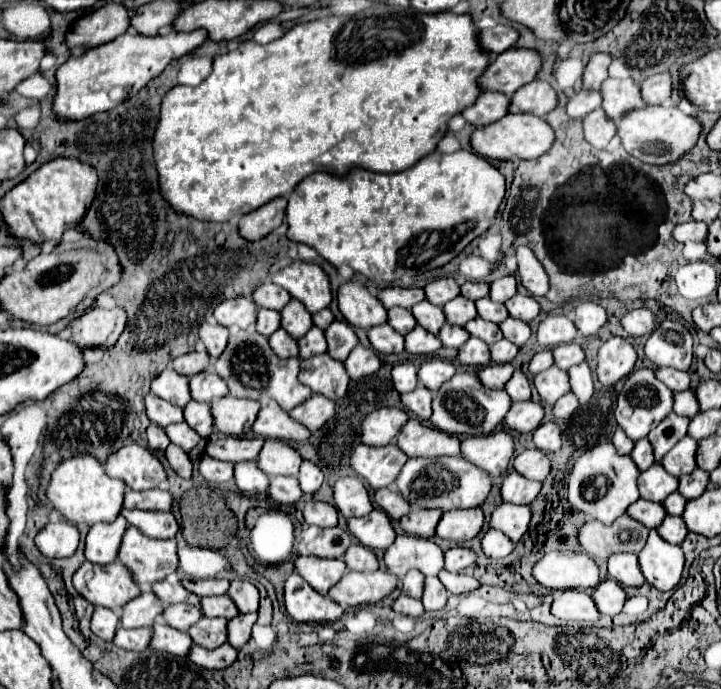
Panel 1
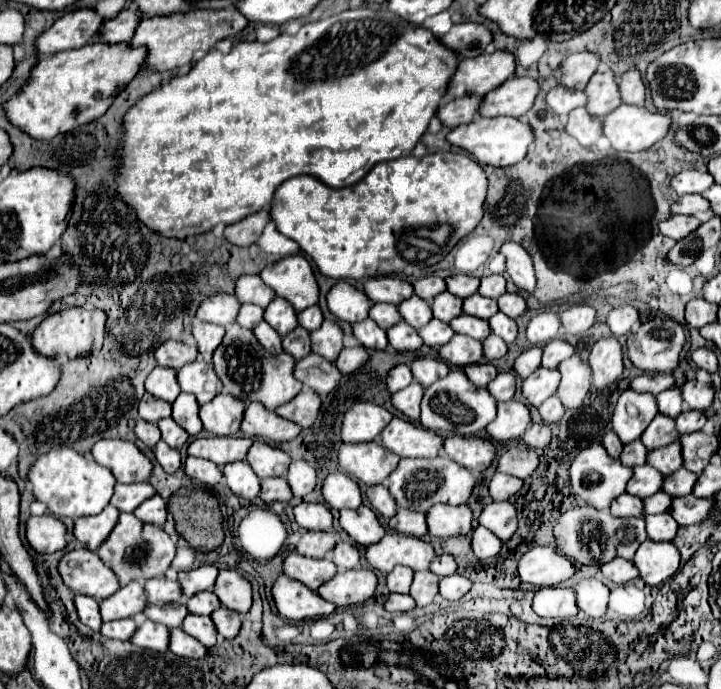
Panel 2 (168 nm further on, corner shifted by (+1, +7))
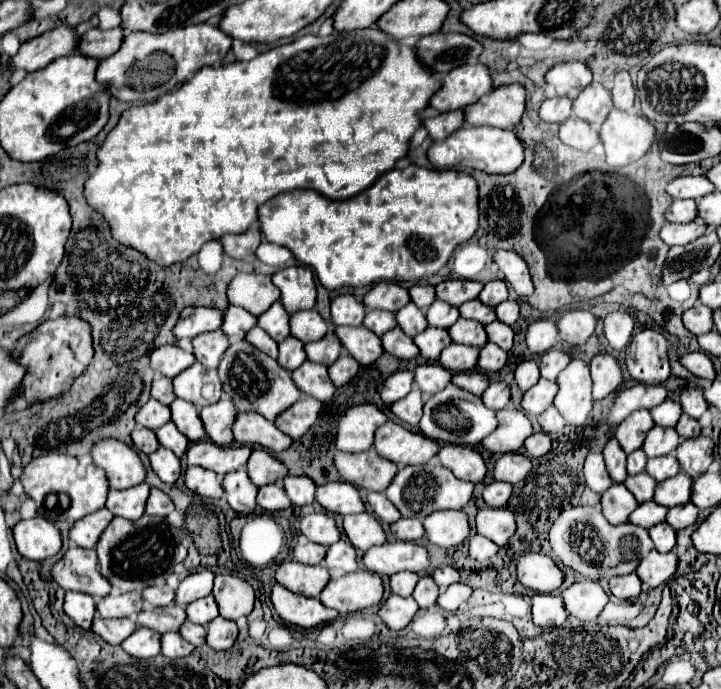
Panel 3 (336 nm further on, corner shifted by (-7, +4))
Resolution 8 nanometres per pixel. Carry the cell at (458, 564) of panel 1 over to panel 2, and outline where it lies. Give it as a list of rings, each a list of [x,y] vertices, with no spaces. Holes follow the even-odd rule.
[[[439,555],[433,559],[431,567],[429,567],[435,575],[439,577],[445,577],[445,575],[451,575],[457,571],[457,563],[455,563],[455,557],[453,555]]]

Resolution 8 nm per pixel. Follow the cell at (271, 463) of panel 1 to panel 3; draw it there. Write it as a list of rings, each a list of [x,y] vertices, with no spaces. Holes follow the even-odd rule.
[[[253,450],[253,454],[249,456],[247,474],[255,486],[281,482],[287,476],[285,464],[279,464],[279,460],[275,460],[273,454],[261,450]]]

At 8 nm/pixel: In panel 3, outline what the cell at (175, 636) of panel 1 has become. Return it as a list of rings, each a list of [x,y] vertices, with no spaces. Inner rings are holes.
[[[137,628],[129,638],[125,638],[121,642],[121,648],[139,660],[147,660],[153,658],[161,652],[161,634],[149,630],[149,628]]]

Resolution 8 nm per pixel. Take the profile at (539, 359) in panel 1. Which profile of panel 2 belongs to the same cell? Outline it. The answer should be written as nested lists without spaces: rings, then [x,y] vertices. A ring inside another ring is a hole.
[[[531,347],[527,351],[523,351],[517,359],[515,359],[515,371],[519,377],[529,377],[539,365],[541,365],[541,349],[539,347]]]

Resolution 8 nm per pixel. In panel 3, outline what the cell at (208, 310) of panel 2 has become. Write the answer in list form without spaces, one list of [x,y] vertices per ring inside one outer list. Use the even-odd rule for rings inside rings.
[[[183,308],[179,314],[179,322],[173,326],[173,336],[181,338],[195,338],[203,332],[211,332],[221,328],[221,310],[217,308]]]

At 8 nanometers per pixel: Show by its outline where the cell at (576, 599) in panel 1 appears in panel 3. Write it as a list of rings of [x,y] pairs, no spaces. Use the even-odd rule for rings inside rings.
[[[533,594],[531,612],[533,612],[533,622],[541,628],[557,628],[567,618],[559,594]]]

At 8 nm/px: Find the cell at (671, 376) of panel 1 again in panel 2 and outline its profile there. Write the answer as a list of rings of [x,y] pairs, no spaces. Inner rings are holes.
[[[653,371],[653,373],[641,373],[631,381],[631,389],[637,391],[651,391],[651,393],[661,393],[665,389],[671,389],[675,385],[675,377],[665,371]]]

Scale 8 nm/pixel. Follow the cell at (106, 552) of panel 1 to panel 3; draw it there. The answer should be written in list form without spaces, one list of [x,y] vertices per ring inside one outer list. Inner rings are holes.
[[[101,508],[97,512],[77,520],[69,530],[69,538],[81,548],[95,548],[101,532],[107,528],[107,524],[111,520],[113,520],[113,514],[107,508]]]

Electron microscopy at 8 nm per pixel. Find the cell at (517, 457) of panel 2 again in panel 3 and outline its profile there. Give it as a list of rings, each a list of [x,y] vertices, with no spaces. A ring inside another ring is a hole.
[[[515,452],[513,454],[503,454],[495,462],[493,478],[501,480],[501,482],[517,484],[517,482],[521,482],[527,476],[529,470],[531,470],[531,462],[529,462],[527,456],[515,454]]]

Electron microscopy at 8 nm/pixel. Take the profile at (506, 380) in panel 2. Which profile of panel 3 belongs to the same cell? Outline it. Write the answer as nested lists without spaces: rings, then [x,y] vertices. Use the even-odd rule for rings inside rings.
[[[493,382],[481,394],[481,400],[487,408],[497,412],[497,410],[503,410],[503,408],[509,406],[509,396],[511,396],[511,392],[509,392],[509,386],[505,382]]]

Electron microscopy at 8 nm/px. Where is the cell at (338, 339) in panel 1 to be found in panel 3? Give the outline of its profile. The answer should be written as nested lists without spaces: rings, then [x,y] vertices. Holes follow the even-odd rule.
[[[327,332],[325,338],[321,338],[319,342],[309,342],[305,344],[305,354],[311,362],[319,362],[319,364],[333,364],[339,354],[341,354],[341,344],[337,344],[337,336],[333,336],[333,332]]]

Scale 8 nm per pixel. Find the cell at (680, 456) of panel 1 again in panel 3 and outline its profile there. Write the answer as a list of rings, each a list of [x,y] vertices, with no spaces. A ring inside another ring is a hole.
[[[673,454],[661,456],[661,458],[649,458],[647,466],[645,466],[645,472],[649,476],[653,476],[657,482],[663,482],[663,480],[667,480],[667,478],[671,478],[679,472],[679,464],[677,464]]]

